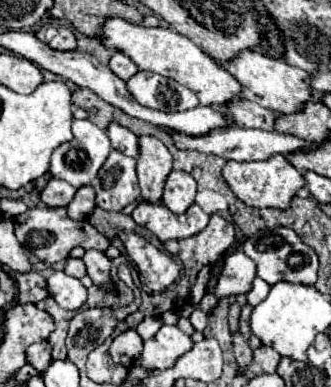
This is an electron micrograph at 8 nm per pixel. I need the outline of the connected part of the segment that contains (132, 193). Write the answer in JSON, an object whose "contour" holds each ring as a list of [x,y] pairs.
{"contour":[[[112,151],[92,181],[96,189],[96,205],[106,211],[122,211],[126,205],[140,199],[136,179],[136,159],[120,151]]]}

